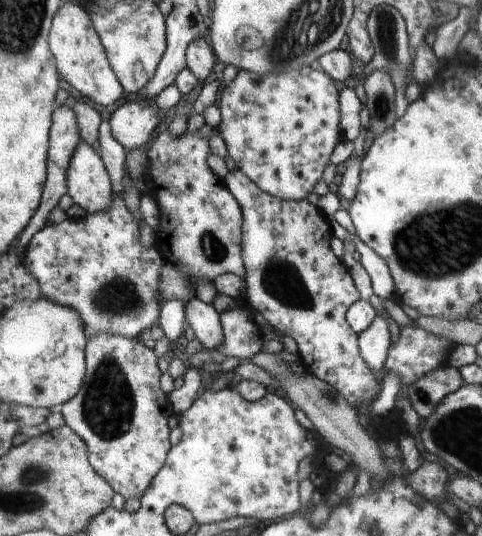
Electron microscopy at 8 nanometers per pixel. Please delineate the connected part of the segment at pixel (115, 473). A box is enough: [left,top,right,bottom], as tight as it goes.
[58,333,173,500]

